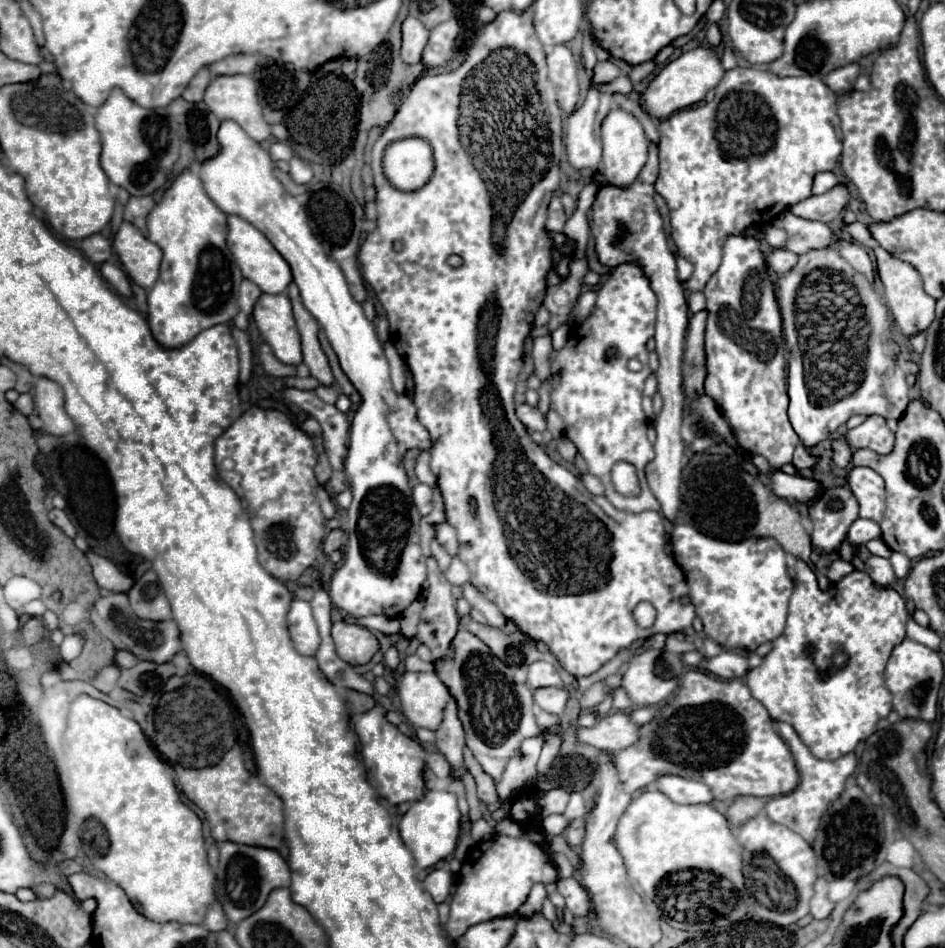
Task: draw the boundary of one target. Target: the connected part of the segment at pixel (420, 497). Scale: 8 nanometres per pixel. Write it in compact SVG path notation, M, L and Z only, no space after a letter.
M418 483L414 487L414 505L422 517L432 511L432 489L428 485Z

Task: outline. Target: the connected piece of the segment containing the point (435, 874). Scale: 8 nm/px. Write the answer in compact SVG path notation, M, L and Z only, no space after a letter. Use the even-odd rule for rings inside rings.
M434 869L428 873L428 877L422 881L422 887L432 895L434 903L442 903L452 887L452 873L448 869Z

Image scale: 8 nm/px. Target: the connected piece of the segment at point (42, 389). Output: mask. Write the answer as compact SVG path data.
M40 377L34 383L34 411L44 421L44 431L50 435L66 435L76 429L64 409L64 391L58 383Z

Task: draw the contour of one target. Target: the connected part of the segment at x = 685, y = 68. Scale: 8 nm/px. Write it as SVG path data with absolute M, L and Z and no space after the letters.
M696 47L686 53L682 53L678 59L670 61L646 87L642 93L642 105L648 115L656 119L668 119L674 111L686 109L694 103L700 103L706 93L718 85L718 81L724 75L724 67L720 63L720 55L714 49Z

